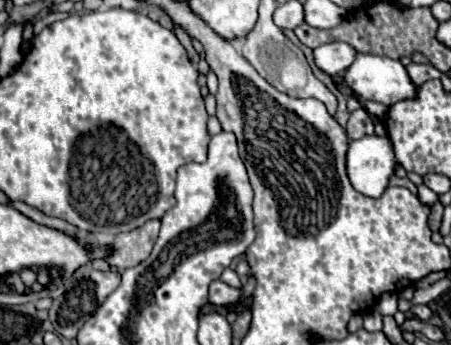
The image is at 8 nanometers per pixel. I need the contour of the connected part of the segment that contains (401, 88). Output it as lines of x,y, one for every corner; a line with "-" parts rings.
356,54
354,62
344,70
344,84
356,94
356,98
374,100
384,106
392,106
402,98
414,98
416,94
416,86
410,82
402,62
376,54

